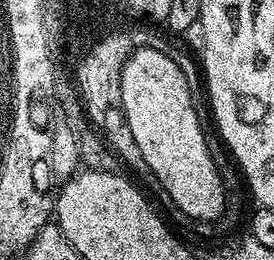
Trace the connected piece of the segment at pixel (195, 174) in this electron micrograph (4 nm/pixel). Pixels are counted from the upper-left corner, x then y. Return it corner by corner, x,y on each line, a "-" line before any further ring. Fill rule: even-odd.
139,45
125,61
121,73
121,105
129,133
133,133
137,149
141,149
148,172
163,183
176,209
188,215
189,220
216,220
226,205
226,193
198,123
195,98
185,73
167,51

